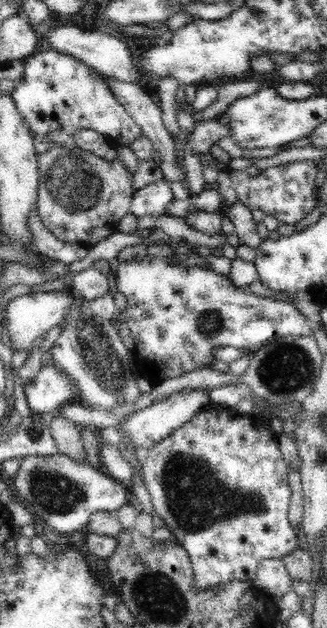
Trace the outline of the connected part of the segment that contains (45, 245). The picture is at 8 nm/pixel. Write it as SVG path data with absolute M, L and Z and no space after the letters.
M37 210L31 212L29 216L29 231L33 233L33 244L36 253L42 254L42 257L71 265L75 261L81 261L88 255L88 246L62 242L56 238L56 235L50 233L44 226Z

